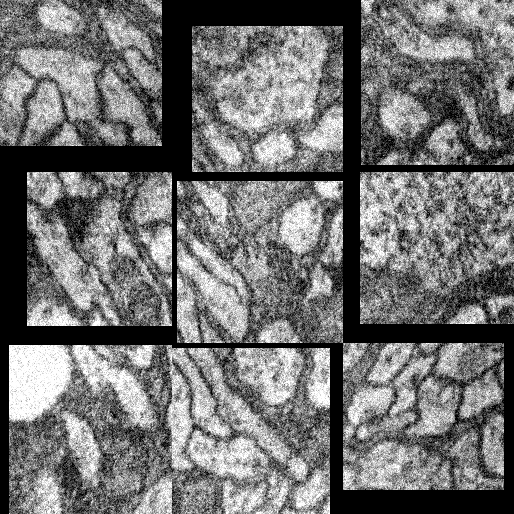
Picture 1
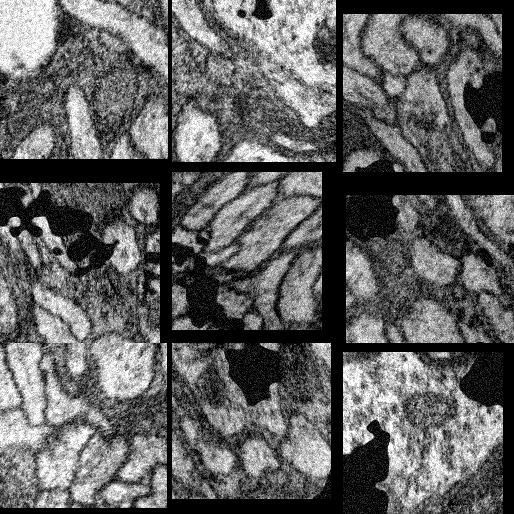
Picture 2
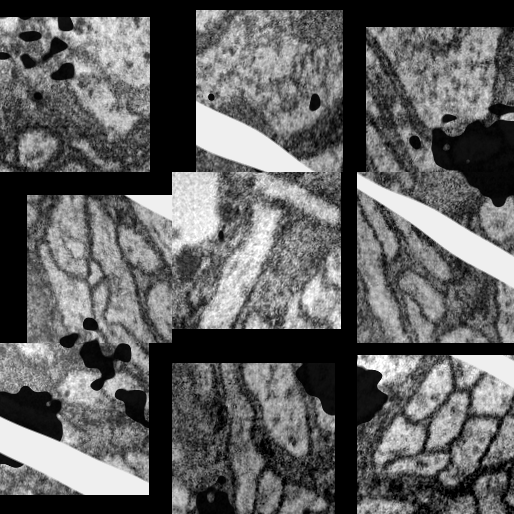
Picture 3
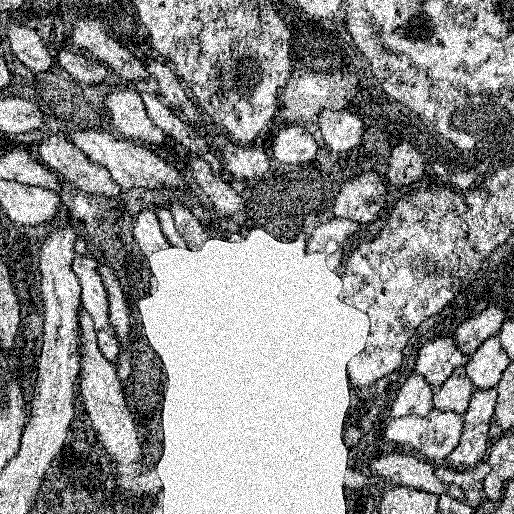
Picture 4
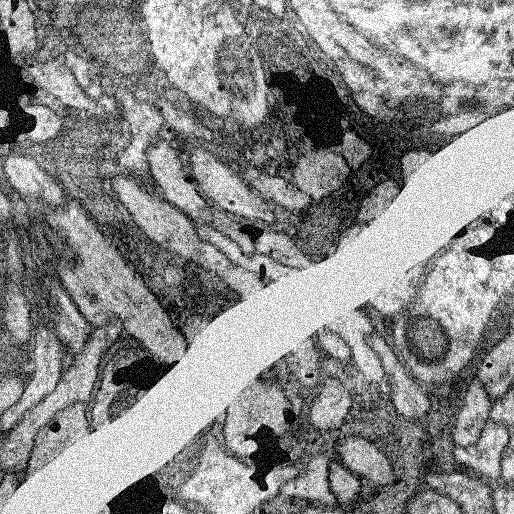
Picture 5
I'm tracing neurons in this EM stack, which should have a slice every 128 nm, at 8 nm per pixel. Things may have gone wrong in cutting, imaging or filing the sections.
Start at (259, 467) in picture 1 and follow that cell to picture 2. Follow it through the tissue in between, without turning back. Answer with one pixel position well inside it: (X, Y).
(5, 427)

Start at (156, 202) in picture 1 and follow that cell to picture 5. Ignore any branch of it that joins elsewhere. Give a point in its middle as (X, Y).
(256, 419)

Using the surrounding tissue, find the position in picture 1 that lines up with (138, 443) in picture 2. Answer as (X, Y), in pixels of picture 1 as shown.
(304, 461)

